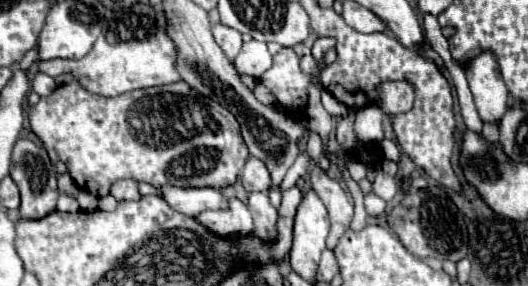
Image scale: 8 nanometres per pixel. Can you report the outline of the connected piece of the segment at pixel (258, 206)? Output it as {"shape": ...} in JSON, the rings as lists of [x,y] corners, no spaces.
{"shape":[[[252,192],[248,194],[248,208],[254,216],[254,226],[256,226],[256,236],[262,242],[274,242],[278,238],[276,234],[276,220],[278,212],[270,204],[266,192]]]}

